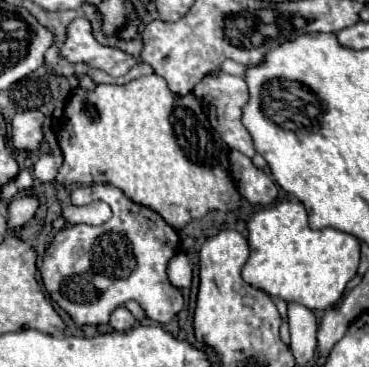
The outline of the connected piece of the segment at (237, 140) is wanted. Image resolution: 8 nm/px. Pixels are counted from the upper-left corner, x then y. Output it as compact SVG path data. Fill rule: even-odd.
M221 73L217 77L209 77L205 75L201 83L195 85L193 93L203 99L207 105L213 105L215 107L215 117L217 117L217 133L221 135L221 139L231 147L231 149L237 149L241 151L243 155L247 157L253 157L255 155L255 149L253 149L253 143L251 143L251 137L247 133L247 129L243 127L241 123L241 111L243 111L243 105L247 103L247 85L245 85L245 79L243 77L235 77L235 75L227 75L227 73Z

